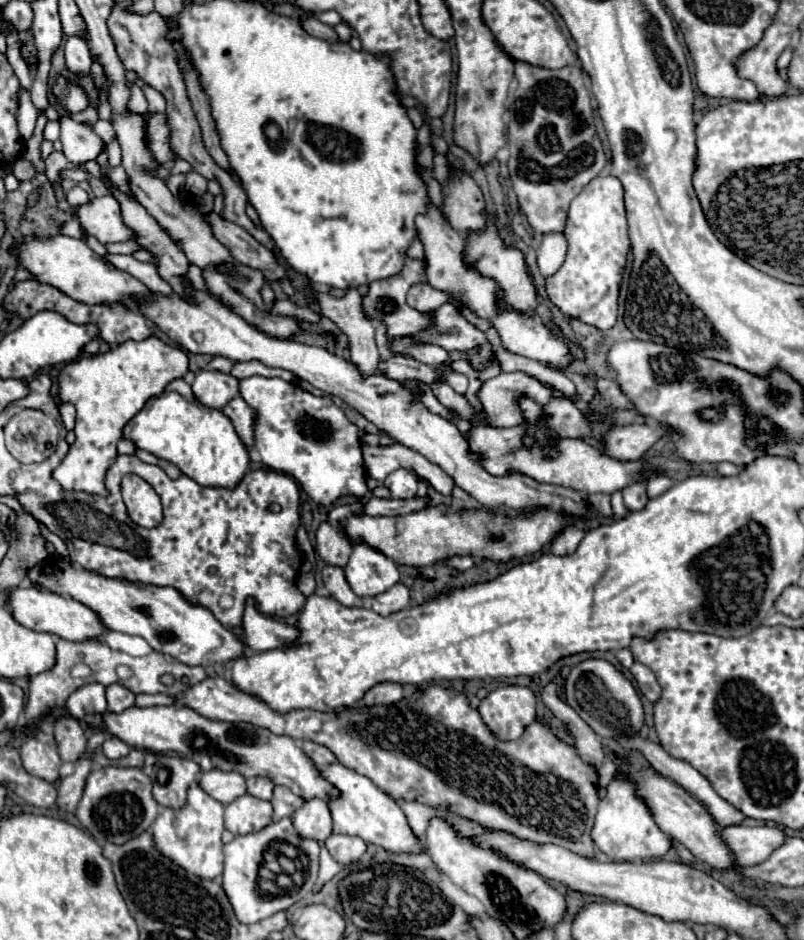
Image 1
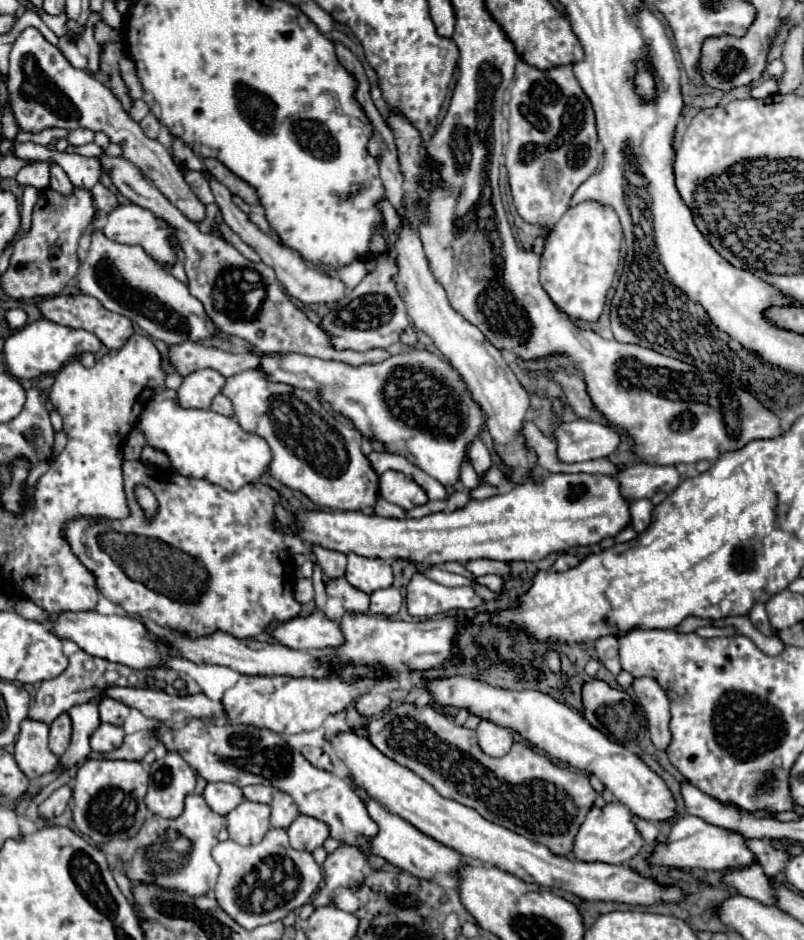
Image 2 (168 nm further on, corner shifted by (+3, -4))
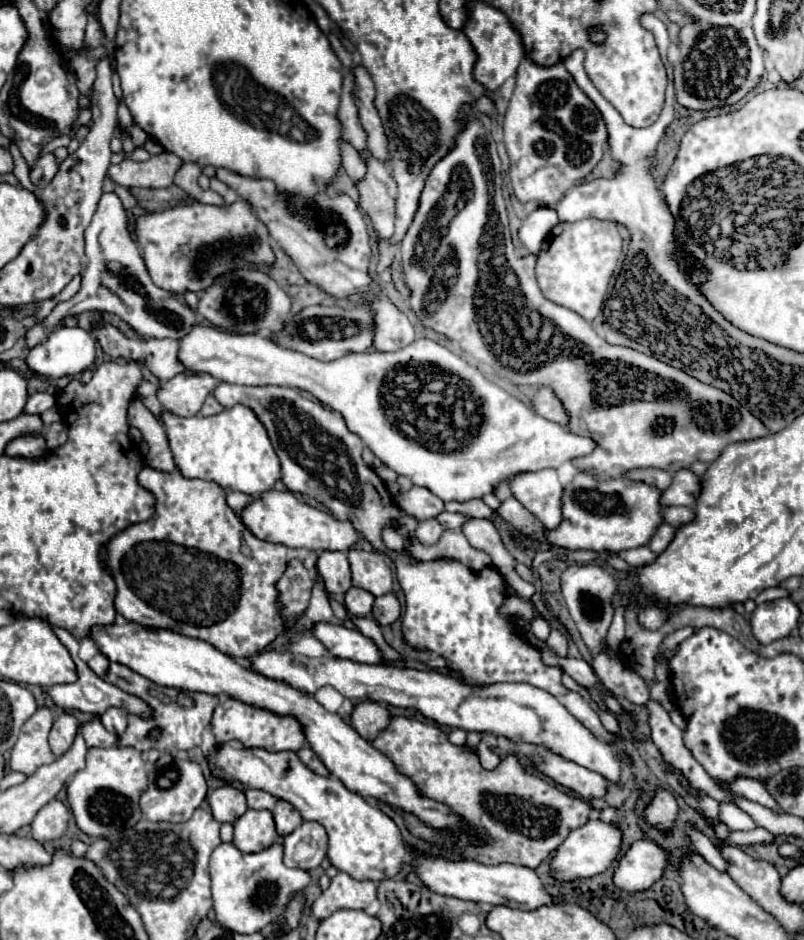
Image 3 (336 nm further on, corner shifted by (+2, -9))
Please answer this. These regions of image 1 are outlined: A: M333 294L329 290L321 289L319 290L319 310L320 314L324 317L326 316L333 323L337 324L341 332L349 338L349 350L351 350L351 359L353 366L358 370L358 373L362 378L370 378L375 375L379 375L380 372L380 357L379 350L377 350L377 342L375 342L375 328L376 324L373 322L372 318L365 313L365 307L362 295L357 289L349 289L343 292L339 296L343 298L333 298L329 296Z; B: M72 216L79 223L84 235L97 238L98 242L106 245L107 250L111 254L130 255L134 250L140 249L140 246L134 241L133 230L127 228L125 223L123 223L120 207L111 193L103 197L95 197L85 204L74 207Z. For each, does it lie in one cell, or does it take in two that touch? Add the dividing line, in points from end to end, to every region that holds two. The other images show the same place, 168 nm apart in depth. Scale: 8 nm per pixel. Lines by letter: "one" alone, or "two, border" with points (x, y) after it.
A: one
B: two, border (133, 239), (124, 242), (111, 242), (106, 245)

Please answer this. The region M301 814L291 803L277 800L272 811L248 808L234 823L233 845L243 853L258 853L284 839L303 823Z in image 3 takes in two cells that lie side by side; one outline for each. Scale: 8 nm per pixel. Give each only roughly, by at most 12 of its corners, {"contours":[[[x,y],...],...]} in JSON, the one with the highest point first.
{"contours":[[[278,799],[272,814],[279,839],[304,821],[291,803]],[[248,808],[233,845],[258,853],[278,842],[272,811]]]}

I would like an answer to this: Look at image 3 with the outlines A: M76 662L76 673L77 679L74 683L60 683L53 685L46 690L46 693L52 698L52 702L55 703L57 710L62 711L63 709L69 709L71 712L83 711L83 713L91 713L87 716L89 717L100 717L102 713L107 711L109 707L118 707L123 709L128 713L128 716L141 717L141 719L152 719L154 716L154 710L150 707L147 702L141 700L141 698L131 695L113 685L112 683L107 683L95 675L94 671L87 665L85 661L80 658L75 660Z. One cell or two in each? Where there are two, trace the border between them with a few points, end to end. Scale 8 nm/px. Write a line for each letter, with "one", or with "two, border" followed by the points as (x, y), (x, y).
A: one

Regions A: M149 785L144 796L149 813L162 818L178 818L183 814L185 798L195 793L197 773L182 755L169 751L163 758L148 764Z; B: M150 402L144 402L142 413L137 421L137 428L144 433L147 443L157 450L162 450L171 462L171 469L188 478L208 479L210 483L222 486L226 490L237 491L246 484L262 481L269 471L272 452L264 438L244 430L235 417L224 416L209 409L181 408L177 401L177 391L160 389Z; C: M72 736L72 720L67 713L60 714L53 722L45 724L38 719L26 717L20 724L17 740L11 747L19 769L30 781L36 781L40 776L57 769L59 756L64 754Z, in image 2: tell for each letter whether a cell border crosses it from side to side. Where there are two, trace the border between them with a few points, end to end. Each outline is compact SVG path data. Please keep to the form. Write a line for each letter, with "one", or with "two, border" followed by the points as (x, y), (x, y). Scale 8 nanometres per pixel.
A: one
B: one
C: two, border (49, 725), (48, 746), (58, 756)

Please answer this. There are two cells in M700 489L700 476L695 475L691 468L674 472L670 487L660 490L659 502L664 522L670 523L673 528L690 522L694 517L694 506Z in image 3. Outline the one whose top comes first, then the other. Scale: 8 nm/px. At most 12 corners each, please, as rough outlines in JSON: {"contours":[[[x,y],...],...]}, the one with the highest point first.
{"contours":[[[678,469],[660,490],[662,506],[694,508],[700,476]],[[662,506],[664,522],[673,528],[687,524],[694,508]]]}

